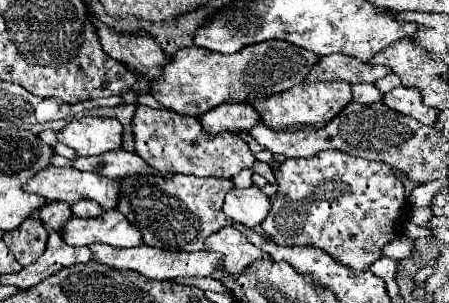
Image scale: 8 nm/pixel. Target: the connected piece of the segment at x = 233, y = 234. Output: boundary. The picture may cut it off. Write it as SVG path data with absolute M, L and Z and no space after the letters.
M224 227L216 233L212 233L204 241L204 251L216 251L222 253L222 269L220 273L226 275L240 275L250 263L256 259L268 257L262 249L256 249L250 245L250 241L234 227Z

